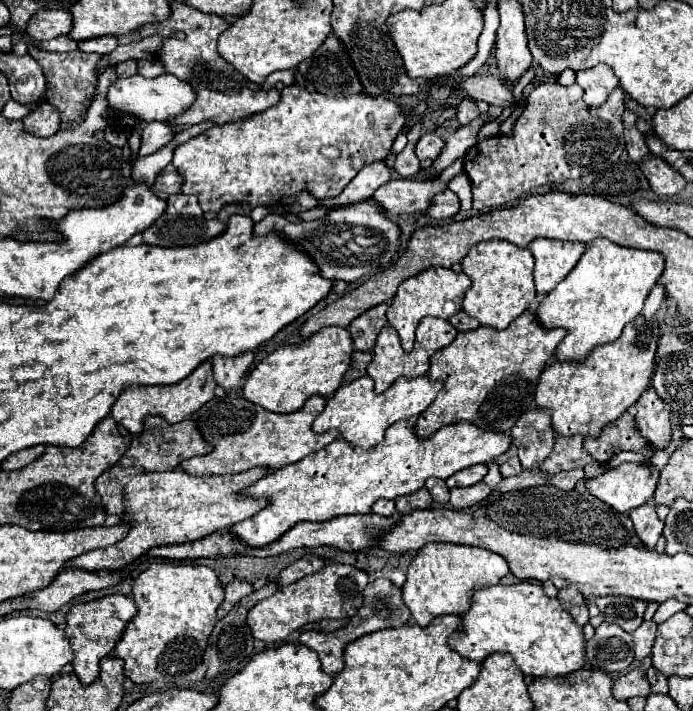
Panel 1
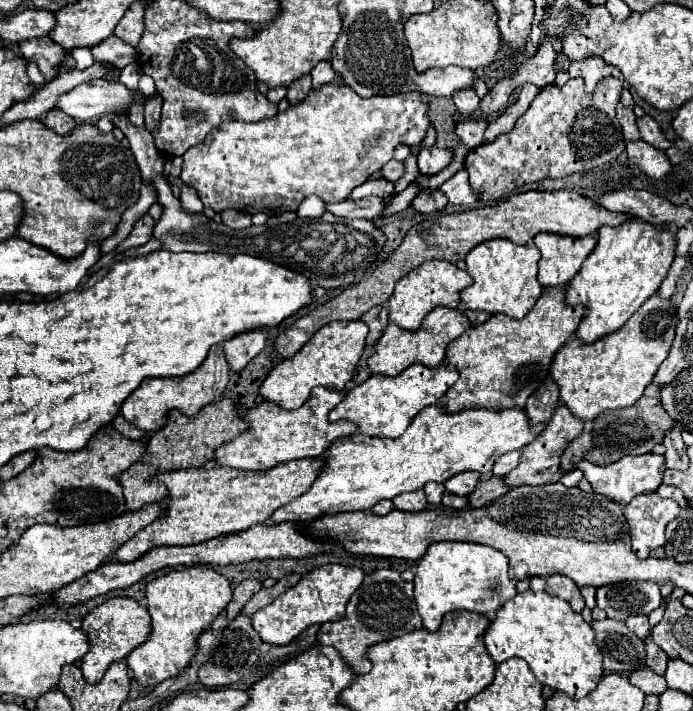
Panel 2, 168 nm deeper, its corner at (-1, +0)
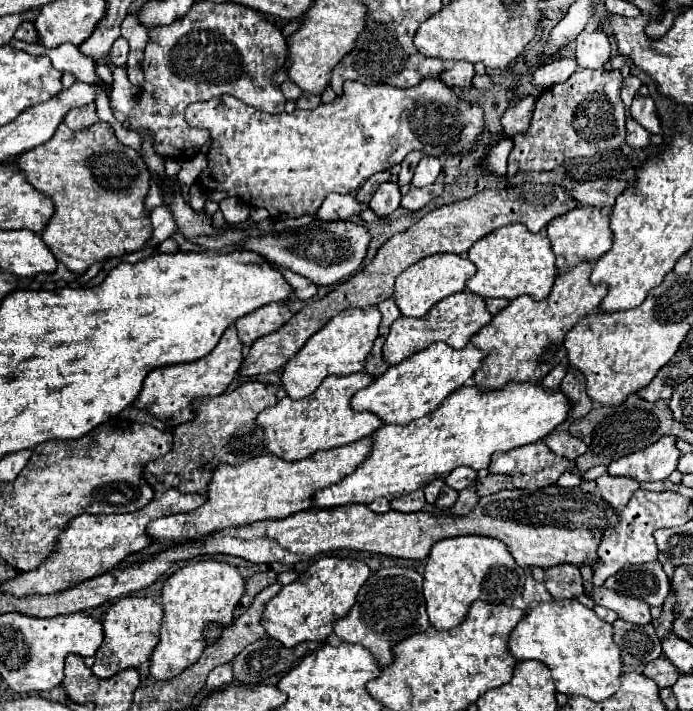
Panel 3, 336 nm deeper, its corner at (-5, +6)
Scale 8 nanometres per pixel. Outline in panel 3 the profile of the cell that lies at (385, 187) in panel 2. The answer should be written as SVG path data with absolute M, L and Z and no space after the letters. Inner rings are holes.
M387 182L377 188L369 204L371 204L371 210L375 210L379 216L389 216L399 206L399 202L401 202L399 186L393 182Z

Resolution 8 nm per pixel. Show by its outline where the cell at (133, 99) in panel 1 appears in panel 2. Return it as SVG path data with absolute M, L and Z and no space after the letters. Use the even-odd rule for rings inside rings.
M91 80L75 86L71 92L63 94L55 108L65 114L73 114L77 122L87 122L103 114L113 114L127 110L131 106L129 90L117 82L109 84L107 80Z

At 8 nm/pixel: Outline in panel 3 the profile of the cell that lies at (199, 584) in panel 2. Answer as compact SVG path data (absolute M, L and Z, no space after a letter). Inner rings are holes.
M197 560L171 574L161 590L165 616L161 624L161 640L149 658L151 676L155 680L167 680L197 662L207 646L203 638L205 626L209 622L229 626L233 622L233 610L239 604L243 592L245 580L239 576L237 568L229 566L227 562Z

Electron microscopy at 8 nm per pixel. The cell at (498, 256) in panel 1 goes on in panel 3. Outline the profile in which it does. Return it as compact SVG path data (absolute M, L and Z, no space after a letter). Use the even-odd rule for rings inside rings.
M509 224L483 236L467 254L469 260L477 266L477 274L467 280L467 290L481 298L515 300L527 294L533 300L543 300L549 296L557 276L555 254L551 250L549 238L531 234L523 224Z

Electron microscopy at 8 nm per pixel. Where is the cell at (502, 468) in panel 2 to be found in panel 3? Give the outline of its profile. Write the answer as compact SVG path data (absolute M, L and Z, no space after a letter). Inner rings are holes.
M539 440L535 444L521 446L517 450L507 450L491 456L491 474L511 474L515 488L543 488L555 484L565 470L575 470L575 464L551 454L547 446Z

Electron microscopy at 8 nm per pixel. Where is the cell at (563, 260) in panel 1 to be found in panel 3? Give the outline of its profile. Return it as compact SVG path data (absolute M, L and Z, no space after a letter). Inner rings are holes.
M577 206L575 210L551 220L547 224L547 238L551 240L551 248L557 256L555 266L559 272L573 270L581 262L595 262L613 244L613 232L609 228L609 216L603 214L601 208L591 208L591 206Z

